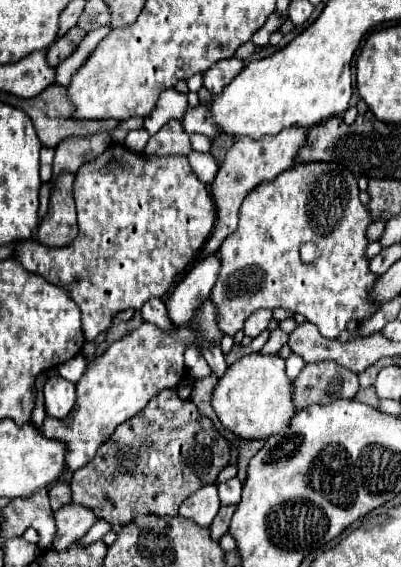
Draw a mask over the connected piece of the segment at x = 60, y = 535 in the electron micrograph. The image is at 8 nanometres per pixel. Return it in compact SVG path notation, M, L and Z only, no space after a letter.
M65 505L55 513L55 539L49 549L67 549L71 543L81 539L97 523L95 513L83 505Z

